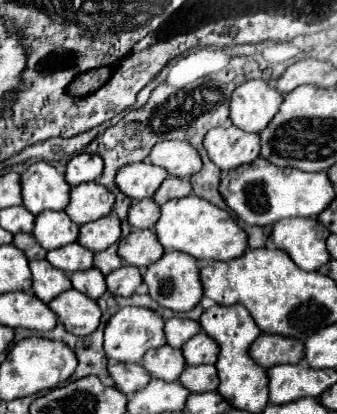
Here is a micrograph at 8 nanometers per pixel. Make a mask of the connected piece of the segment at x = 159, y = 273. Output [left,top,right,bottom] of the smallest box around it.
[144,253,204,311]

